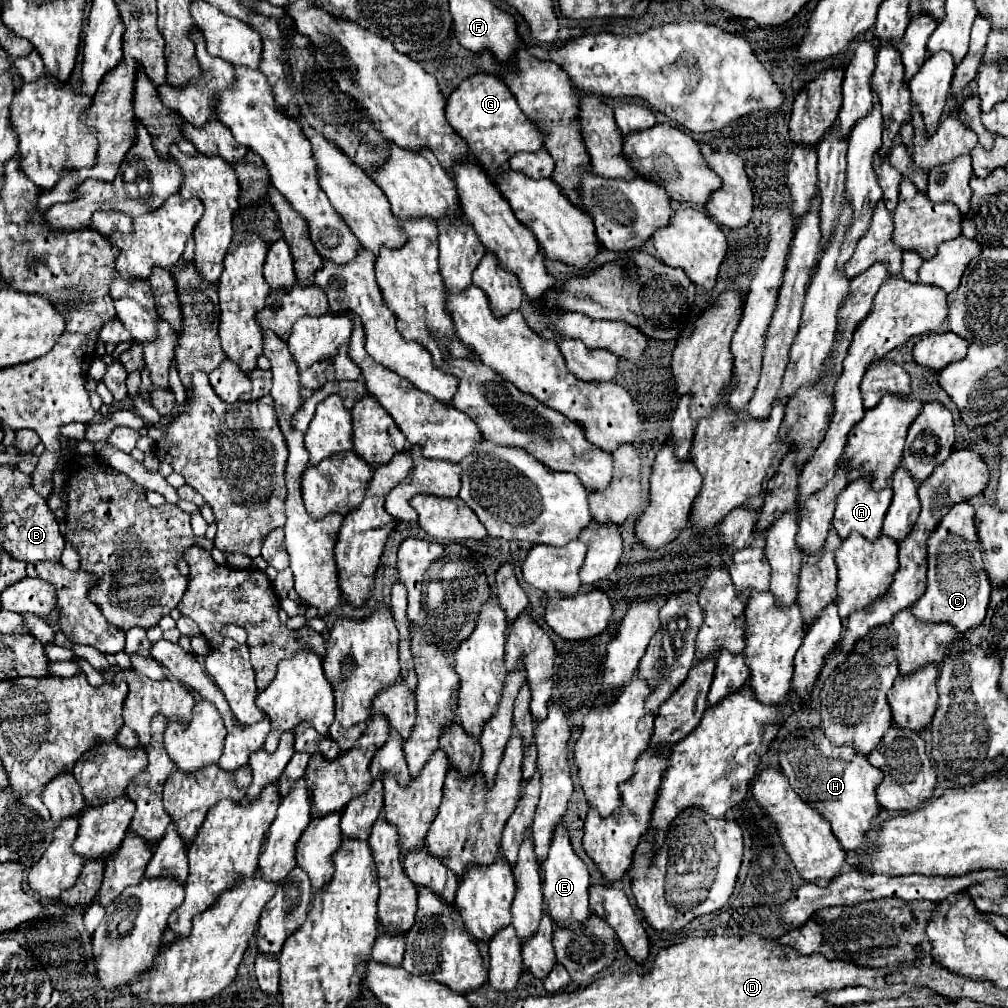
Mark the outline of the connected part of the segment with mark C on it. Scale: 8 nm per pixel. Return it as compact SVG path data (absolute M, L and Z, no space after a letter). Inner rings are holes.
M958 503L948 511L948 515L928 539L926 593L910 607L910 611L922 623L950 623L960 633L964 633L984 621L990 591L992 587L988 575L984 573L982 555L978 551L974 509L968 503Z

